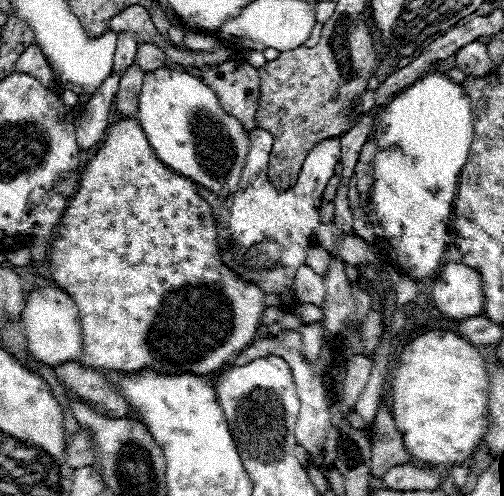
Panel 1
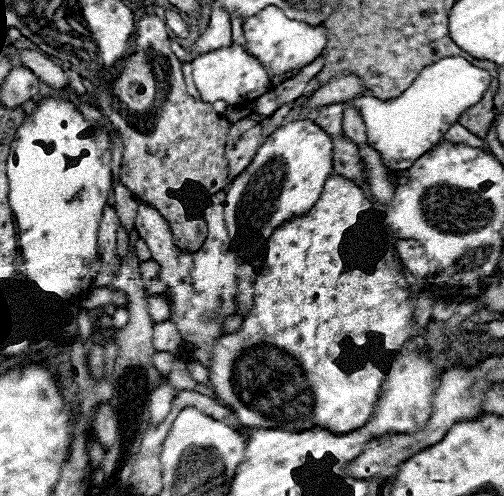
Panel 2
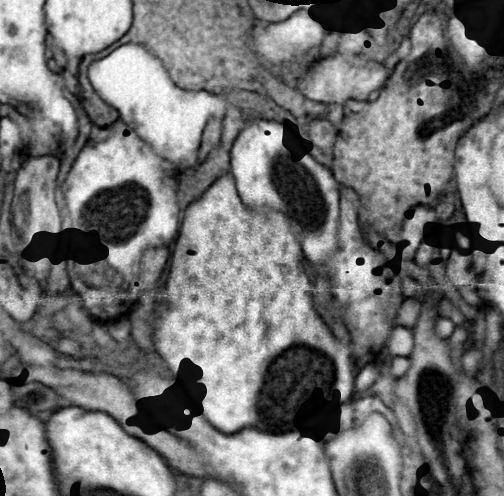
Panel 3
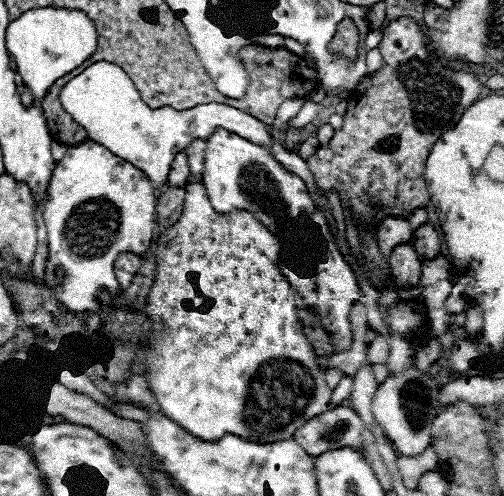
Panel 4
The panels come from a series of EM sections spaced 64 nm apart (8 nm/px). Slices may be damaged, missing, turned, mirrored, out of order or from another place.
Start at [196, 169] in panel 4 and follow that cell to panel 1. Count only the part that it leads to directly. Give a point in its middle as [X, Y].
[148, 58]

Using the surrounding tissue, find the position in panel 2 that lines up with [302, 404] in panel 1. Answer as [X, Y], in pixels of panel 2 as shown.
[156, 454]

